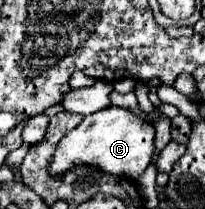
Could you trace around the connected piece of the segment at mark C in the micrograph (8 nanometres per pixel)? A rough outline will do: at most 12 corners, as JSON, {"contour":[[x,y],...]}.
{"contour":[[111,106],[61,138],[47,172],[139,178],[153,124]]}

